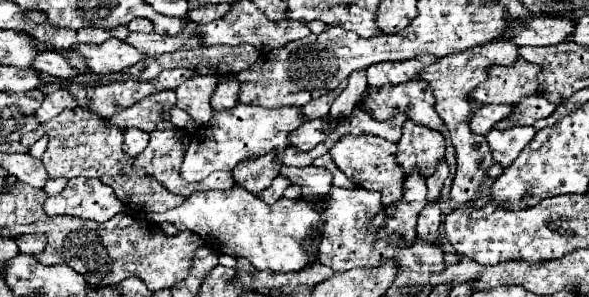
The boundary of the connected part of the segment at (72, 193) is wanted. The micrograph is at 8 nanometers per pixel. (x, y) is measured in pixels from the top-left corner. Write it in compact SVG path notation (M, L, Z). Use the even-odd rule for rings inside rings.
M74 177L68 181L62 193L52 195L44 201L44 211L50 217L72 215L92 221L108 221L126 209L116 199L114 191L108 185L100 183L100 179Z

